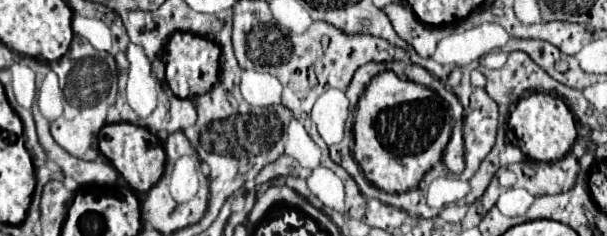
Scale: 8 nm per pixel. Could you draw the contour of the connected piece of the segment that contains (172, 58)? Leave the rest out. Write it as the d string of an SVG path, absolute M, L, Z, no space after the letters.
M175 32L165 48L165 80L173 94L179 98L191 98L209 92L219 78L219 56L219 46L209 38L189 32Z

